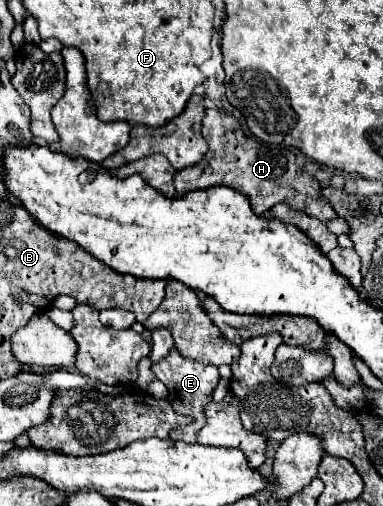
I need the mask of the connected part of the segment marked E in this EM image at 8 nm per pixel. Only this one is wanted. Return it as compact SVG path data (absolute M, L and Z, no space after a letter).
M172 349L170 355L168 355L164 361L152 365L152 371L154 371L154 375L168 387L168 391L170 391L168 397L170 397L170 401L172 401L172 409L174 409L174 411L184 411L186 415L196 417L194 423L190 423L190 425L186 425L186 427L174 429L174 431L170 433L170 439L178 439L178 441L186 441L186 443L196 443L198 429L206 423L204 407L212 401L212 391L214 391L216 383L220 381L218 369L212 367L212 365L202 365L202 363L198 363L198 361L190 361L190 359L182 357L176 349Z

